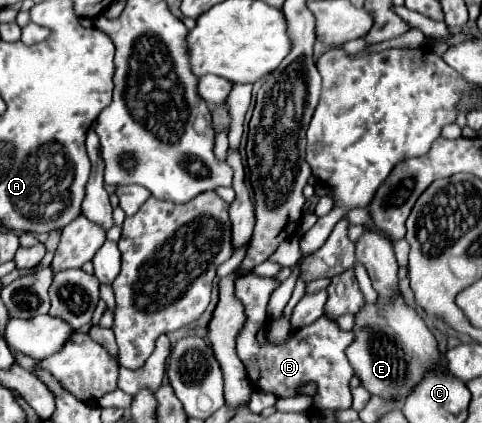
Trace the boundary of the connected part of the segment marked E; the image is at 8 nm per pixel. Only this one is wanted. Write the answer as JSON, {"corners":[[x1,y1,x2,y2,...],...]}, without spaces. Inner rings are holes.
{"corners":[[398,297,392,305,386,307,364,305,364,309,356,315,354,335,356,339,346,349,346,355,350,357,350,363,362,385,370,393,380,397,404,399,422,379,424,365,440,359,434,335,418,317,418,313,406,307,402,297]]}

